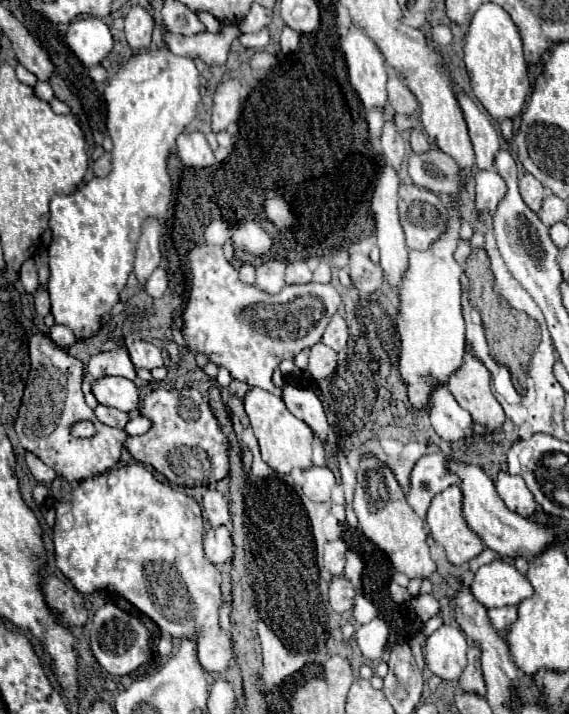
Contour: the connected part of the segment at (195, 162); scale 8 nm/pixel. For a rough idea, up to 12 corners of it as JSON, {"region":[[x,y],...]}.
{"region":[[203,131],[177,137],[177,157],[187,167],[211,167],[213,151]]}

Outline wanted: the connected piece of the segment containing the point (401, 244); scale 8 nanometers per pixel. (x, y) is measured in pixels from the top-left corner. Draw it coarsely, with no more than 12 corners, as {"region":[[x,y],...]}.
{"region":[[383,167],[373,191],[381,267],[393,289],[407,267],[397,211],[399,175]]}

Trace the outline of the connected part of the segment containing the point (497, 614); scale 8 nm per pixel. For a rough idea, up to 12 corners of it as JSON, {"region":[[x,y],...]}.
{"region":[[517,607],[489,609],[489,619],[499,631],[517,621]]}

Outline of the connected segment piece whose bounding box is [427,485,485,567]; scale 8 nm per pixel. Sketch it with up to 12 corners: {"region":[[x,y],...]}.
{"region":[[451,485],[427,511],[431,537],[455,567],[485,549],[461,517],[461,489]]}

